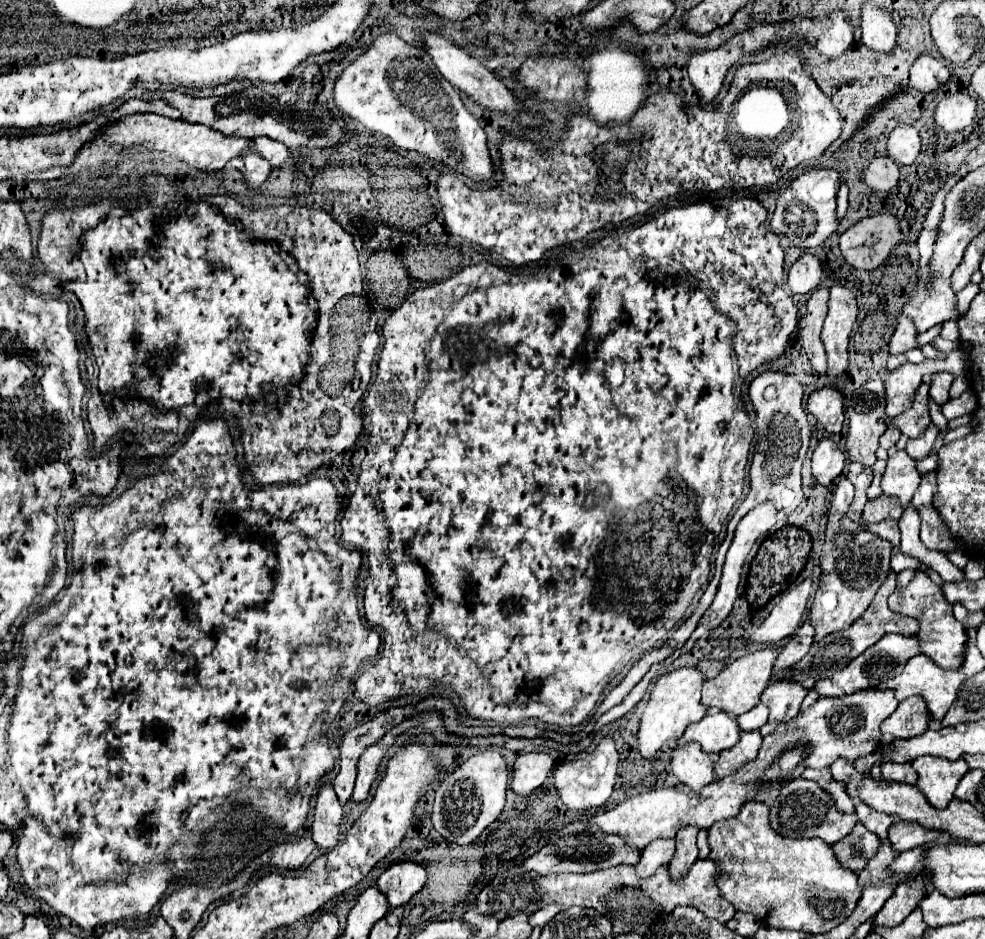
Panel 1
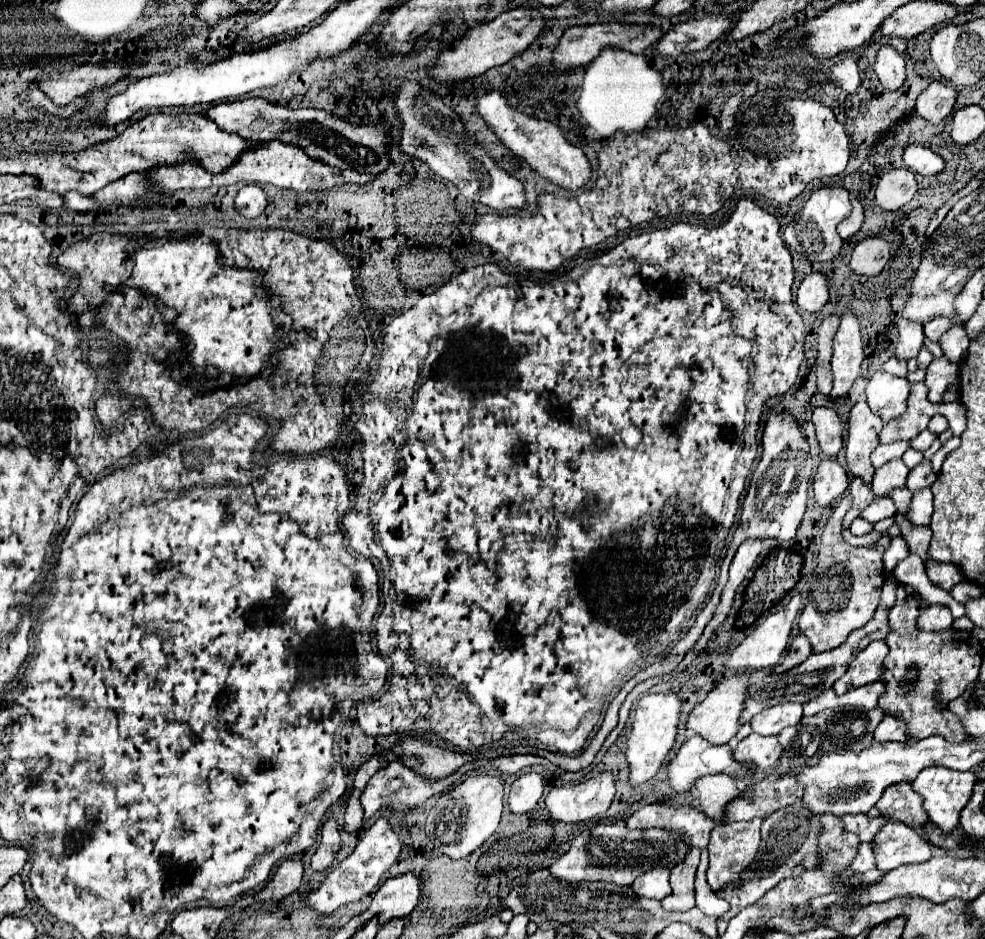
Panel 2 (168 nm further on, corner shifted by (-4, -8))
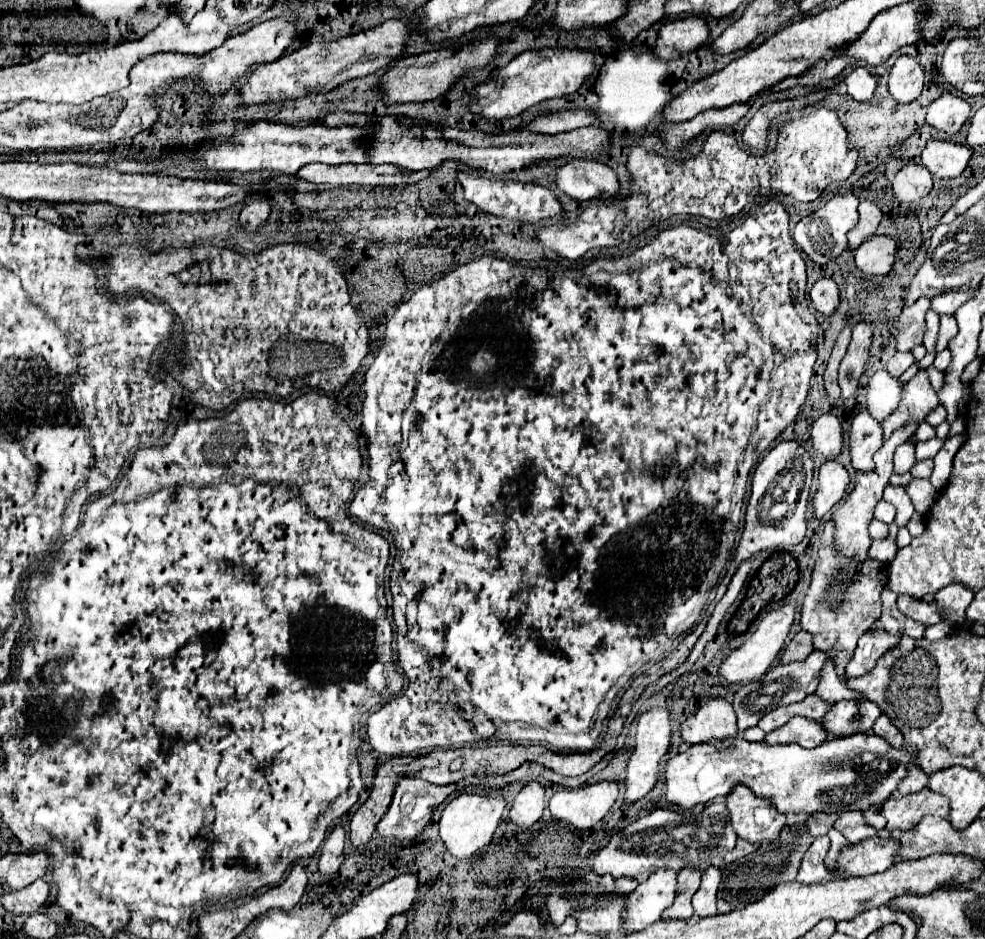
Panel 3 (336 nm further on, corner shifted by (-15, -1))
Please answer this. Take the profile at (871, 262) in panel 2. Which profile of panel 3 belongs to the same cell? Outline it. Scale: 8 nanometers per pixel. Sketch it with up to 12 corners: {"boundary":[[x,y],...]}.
{"boundary":[[869,237],[855,251],[865,275],[887,275],[897,243]]}

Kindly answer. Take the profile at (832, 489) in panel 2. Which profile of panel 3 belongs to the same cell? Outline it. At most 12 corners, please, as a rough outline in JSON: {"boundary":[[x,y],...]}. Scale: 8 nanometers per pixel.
{"boundary":[[825,461],[813,497],[813,515],[823,519],[841,501],[849,473]]}

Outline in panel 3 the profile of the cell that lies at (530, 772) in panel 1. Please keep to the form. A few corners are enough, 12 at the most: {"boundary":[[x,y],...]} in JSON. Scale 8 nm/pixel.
{"boundary":[[527,783],[511,805],[509,821],[529,829],[541,819],[545,789]]}

